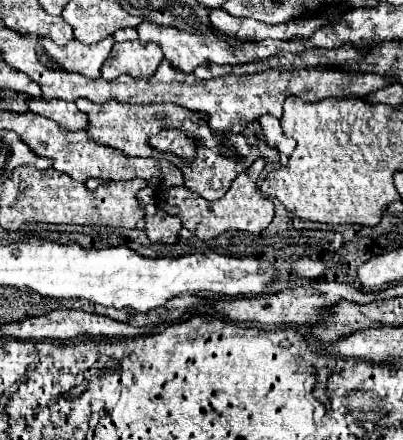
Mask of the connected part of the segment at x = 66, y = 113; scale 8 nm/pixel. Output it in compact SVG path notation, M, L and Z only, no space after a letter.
M31 100L29 110L33 114L43 114L45 118L51 118L59 122L67 130L85 130L87 126L87 116L81 114L75 108L75 102L65 102L65 100Z

